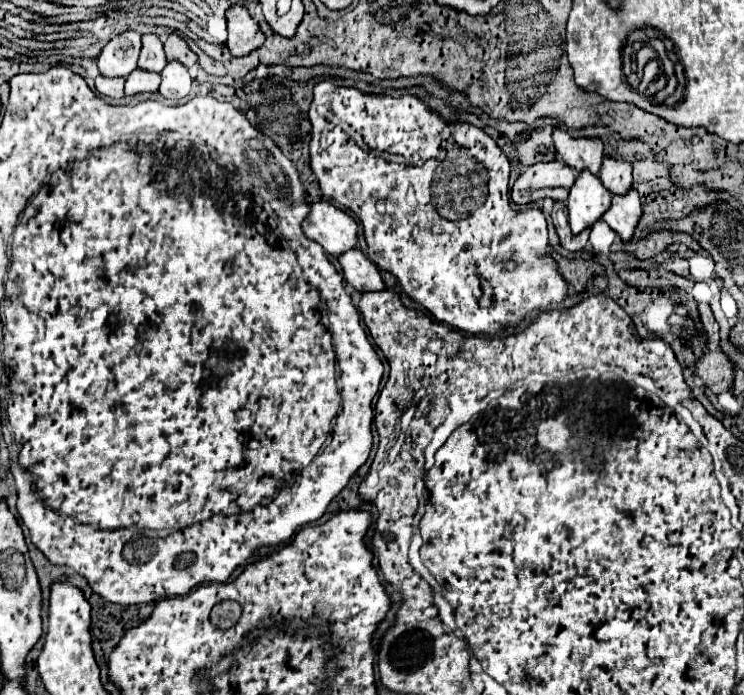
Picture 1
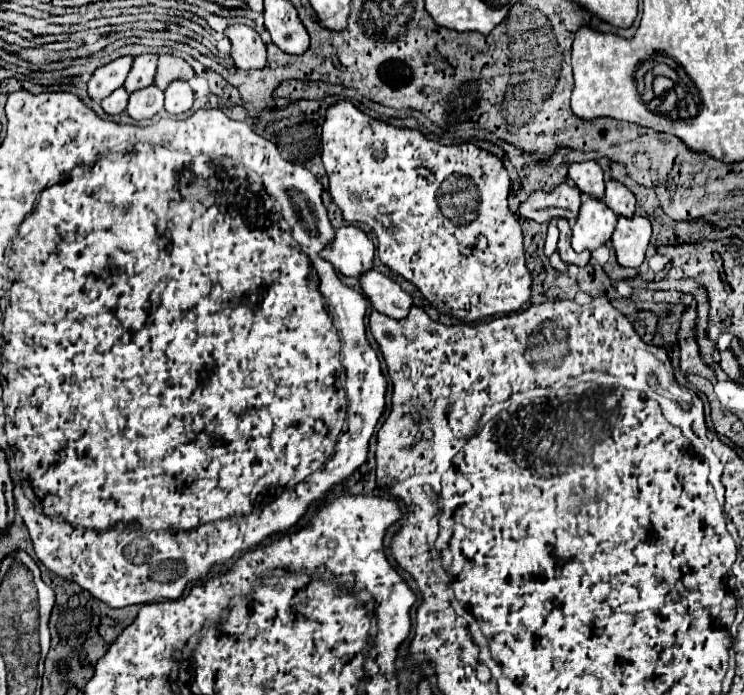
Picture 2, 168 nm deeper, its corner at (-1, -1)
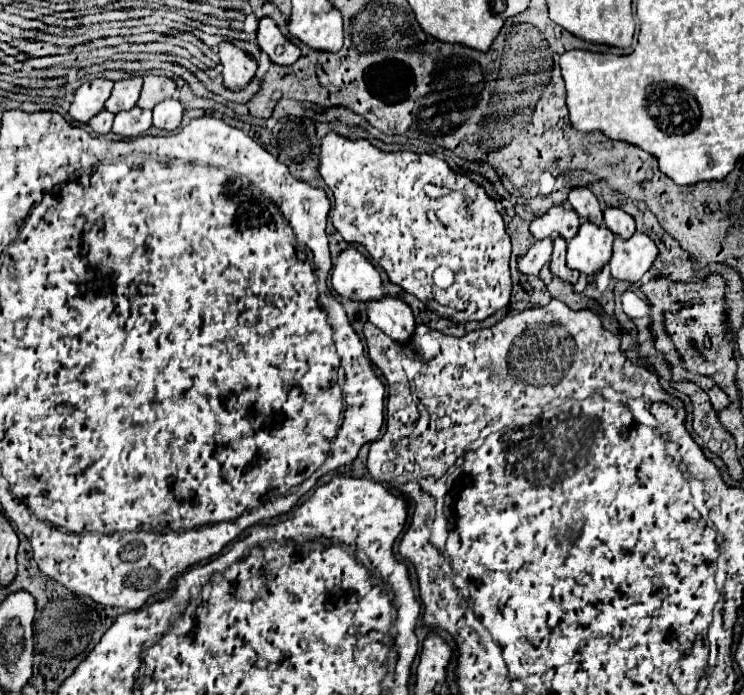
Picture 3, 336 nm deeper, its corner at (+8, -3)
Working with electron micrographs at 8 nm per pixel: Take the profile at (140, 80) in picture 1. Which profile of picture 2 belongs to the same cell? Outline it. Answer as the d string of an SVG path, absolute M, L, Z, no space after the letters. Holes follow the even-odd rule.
M148 86L148 88L136 90L134 94L130 94L126 114L132 120L140 122L140 120L156 116L162 110L162 106L164 106L164 92L156 86Z

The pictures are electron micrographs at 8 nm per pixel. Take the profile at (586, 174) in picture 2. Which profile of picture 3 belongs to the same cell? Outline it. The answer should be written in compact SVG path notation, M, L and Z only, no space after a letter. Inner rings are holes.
M573 186L569 190L569 204L573 206L573 210L581 216L587 218L595 224L603 224L603 210L601 204L597 200L597 196L591 192L589 186Z

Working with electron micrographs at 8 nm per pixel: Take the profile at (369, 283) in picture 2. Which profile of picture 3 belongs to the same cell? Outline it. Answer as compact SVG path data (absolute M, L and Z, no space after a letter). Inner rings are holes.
M383 296L381 300L365 302L369 322L387 332L397 342L409 342L415 330L415 318L411 308L395 296Z

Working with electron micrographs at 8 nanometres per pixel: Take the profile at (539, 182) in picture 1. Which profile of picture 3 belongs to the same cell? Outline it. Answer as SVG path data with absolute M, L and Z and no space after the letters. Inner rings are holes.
M553 206L549 208L545 214L533 218L529 222L529 232L541 240L547 236L561 236L561 238L573 238L573 234L577 234L579 228L579 216L577 212L573 212L573 208L565 208L561 206Z

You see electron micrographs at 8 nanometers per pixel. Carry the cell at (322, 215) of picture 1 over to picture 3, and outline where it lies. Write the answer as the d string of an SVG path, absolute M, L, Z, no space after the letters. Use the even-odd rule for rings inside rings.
M355 246L339 252L331 270L331 284L337 294L359 302L381 298L385 294L381 290L381 276L377 268Z

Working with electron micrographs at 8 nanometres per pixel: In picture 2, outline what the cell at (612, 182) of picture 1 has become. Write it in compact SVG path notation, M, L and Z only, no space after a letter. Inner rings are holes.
M616 180L606 182L604 204L618 216L624 216L624 218L634 216L634 194Z

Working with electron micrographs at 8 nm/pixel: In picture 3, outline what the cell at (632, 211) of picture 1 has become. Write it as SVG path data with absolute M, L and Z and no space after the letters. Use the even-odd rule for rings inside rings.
M635 232L627 240L615 236L613 256L609 260L611 276L615 280L627 280L635 284L651 268L655 256L657 256L657 246L647 234Z

